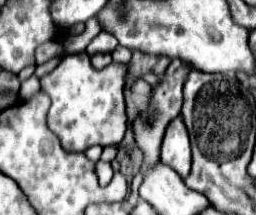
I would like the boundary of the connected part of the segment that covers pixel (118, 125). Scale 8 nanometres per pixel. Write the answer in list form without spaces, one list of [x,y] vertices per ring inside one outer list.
[[[86,52],[66,54],[60,64],[46,76],[40,78],[42,92],[52,98],[48,112],[48,124],[60,138],[64,150],[82,152],[94,144],[110,146],[118,144],[126,130],[126,106],[124,106],[124,76],[126,64],[112,62],[102,70],[94,70]]]

